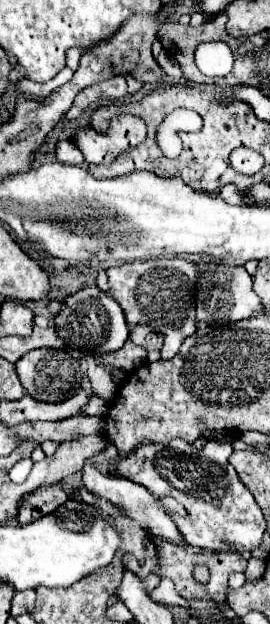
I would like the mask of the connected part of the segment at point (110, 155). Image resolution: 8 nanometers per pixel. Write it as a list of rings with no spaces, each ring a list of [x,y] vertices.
[[[122,113],[122,115],[116,115],[116,119],[112,119],[110,127],[108,127],[104,133],[96,133],[94,129],[84,127],[84,129],[78,129],[78,131],[74,133],[72,141],[74,141],[74,145],[82,151],[86,163],[94,163],[94,165],[102,163],[102,165],[108,165],[108,163],[112,163],[124,149],[128,149],[128,147],[138,145],[140,141],[144,141],[144,137],[146,137],[146,123],[144,123],[140,117],[136,117],[136,115],[124,115],[124,113]]]

